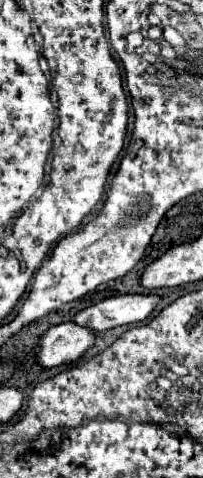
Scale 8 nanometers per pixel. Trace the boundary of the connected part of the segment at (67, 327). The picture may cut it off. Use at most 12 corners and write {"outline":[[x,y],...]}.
{"outline":[[73,322],[39,338],[37,364],[53,368],[79,360],[95,342],[89,328]]}

